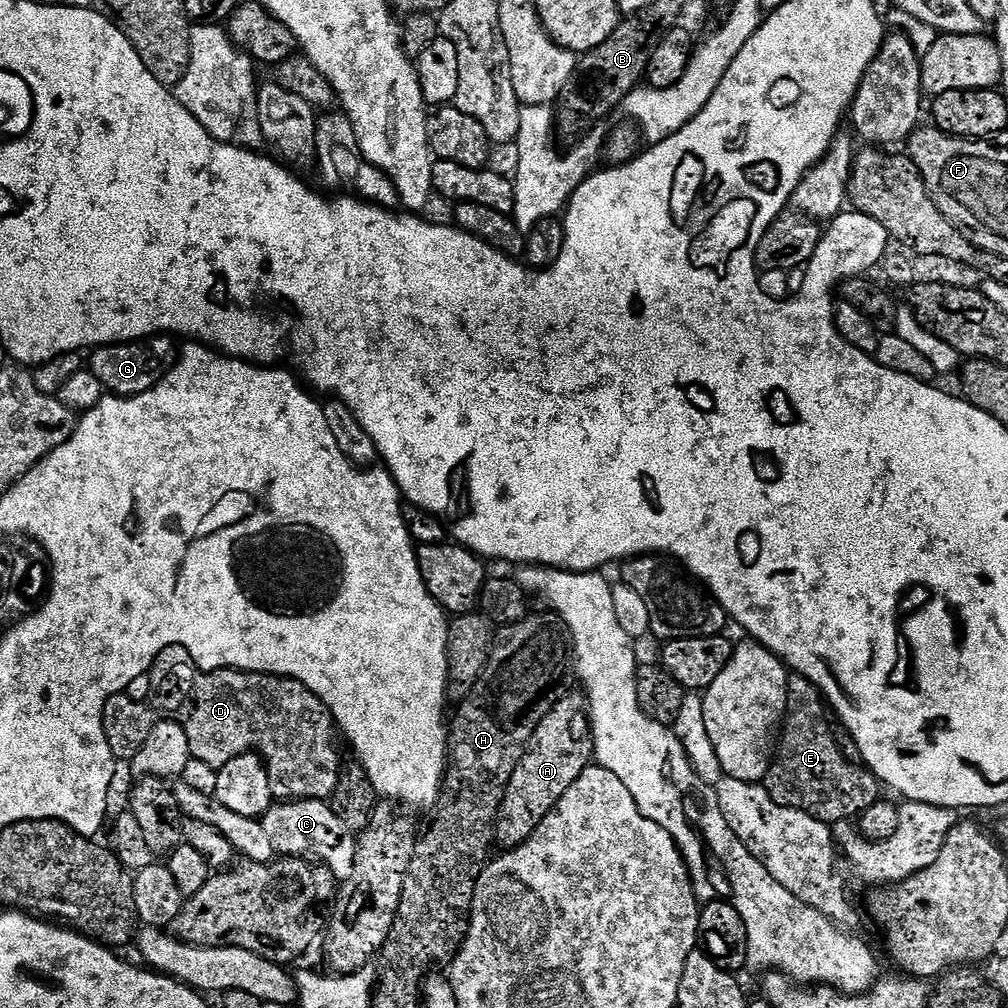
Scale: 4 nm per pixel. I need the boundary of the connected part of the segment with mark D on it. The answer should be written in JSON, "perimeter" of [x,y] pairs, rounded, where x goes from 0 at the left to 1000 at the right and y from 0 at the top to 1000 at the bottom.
{"perimeter":[[[178,641],[161,645],[151,658],[151,688],[159,702],[171,702],[170,713],[185,724],[190,752],[198,753],[212,763],[224,760],[229,753],[246,747],[257,747],[267,766],[268,784],[275,795],[328,795],[337,775],[339,757],[333,739],[335,723],[329,705],[303,679],[283,671],[269,671],[263,667],[238,667],[234,663],[218,663],[215,667],[199,667],[191,659],[188,649]]]}

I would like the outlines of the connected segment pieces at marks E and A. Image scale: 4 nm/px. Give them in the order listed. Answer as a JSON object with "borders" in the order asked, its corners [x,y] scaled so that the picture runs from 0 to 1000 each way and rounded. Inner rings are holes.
{"borders":[[[[783,670],[782,702],[778,705],[776,725],[772,730],[772,745],[756,777],[764,792],[772,796],[772,800],[796,804],[810,813],[815,813],[822,819],[829,819],[832,813],[841,813],[844,810],[845,813],[852,811],[853,807],[867,800],[867,796],[874,793],[875,779],[860,761],[839,753],[835,744],[831,744],[829,730],[825,727],[823,710],[821,714],[820,709],[822,710],[819,705],[819,695],[813,689],[813,684],[809,683],[799,671]]],[[[567,685],[549,700],[546,708],[538,712],[538,716],[534,716],[528,734],[520,743],[519,752],[514,756],[510,768],[506,768],[506,776],[500,785],[496,802],[492,805],[490,833],[497,842],[513,841],[518,835],[522,835],[526,827],[530,827],[533,819],[548,807],[558,788],[562,788],[562,784],[565,784],[565,780],[569,780],[571,773],[588,757],[590,736],[587,734],[587,716],[583,705],[583,693],[580,688]]]]}

